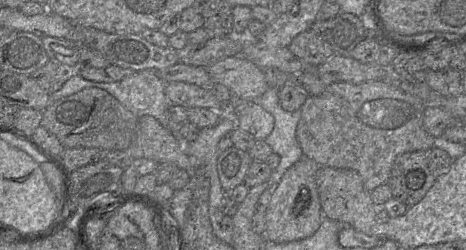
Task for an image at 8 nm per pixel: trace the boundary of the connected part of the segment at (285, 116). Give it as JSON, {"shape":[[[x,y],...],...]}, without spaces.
{"shape":[[[269,88],[257,102],[274,118],[274,128],[264,139],[273,153],[280,157],[280,162],[271,173],[267,183],[274,187],[281,180],[284,172],[295,162],[304,157],[296,137],[296,129],[301,117],[301,110],[285,111],[279,102],[278,90]]]}

